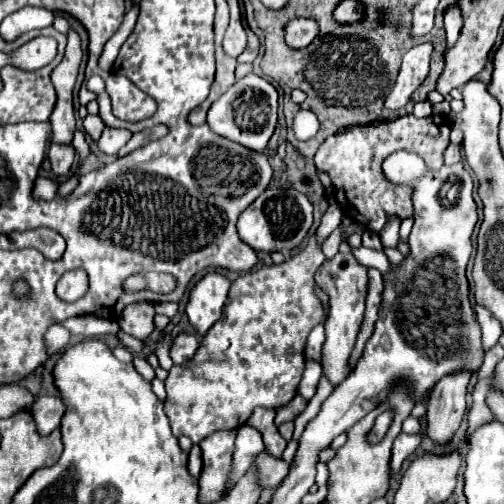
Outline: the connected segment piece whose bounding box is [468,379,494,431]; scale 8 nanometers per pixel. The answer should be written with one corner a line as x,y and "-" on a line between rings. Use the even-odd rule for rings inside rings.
488,379
478,381
476,387
474,387
472,407
470,407
470,411
468,411
468,423
470,423
468,431
472,431
472,429
476,429
478,425
488,423
488,421
494,419
492,413
490,413
490,409
486,407
486,393
488,393
488,389
490,389
490,381
488,381

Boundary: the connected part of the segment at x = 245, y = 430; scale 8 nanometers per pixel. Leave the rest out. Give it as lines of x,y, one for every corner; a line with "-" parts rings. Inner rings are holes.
242,425
238,429
236,451
232,455
232,469
223,497
226,497
236,483
238,483
238,479
242,477
242,473
246,473
250,469
250,463
254,461
254,455
260,453
262,449
264,449
264,443
262,443
260,431
254,429
254,427
250,427
250,425

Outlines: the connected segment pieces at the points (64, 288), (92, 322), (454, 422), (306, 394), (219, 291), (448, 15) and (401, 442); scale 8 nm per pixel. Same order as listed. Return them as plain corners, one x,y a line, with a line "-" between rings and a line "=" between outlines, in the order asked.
68,271
60,277
60,283
56,285
56,295
68,303
74,303
82,299
88,293
88,277
84,271
=
94,315
88,317
74,317
74,319
66,319
64,323
60,323
64,329
70,331
70,335
82,335
82,337
102,337
102,335
116,335
120,331
116,321
108,321
108,319
100,319
=
454,373
440,379
428,403
428,437
434,443
448,445
466,415
468,373
=
306,359
306,369
304,369
302,381
300,381
300,385
298,385
298,393
300,393
304,399
314,397
316,387
318,387
318,381
320,381
320,363
314,361
314,359
=
208,273
190,291
186,315
200,337
204,337
206,331
222,317
222,307
226,303
228,289
230,281
224,275
=
452,5
444,13
444,29
446,29
446,39
448,39
448,49
450,49
456,43
458,33
462,29
462,17
460,17
460,9
456,5
=
401,432
392,446
392,459
390,461
390,474
400,470
406,458
410,457
416,447
422,443
422,433
406,434

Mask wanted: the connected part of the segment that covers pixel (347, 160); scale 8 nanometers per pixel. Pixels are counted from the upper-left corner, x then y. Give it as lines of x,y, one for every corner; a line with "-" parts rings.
414,115
400,117
396,121
356,125
348,127
342,133
330,135
316,151
314,163
316,169
330,175
332,185
336,187
336,201
346,217
360,223
370,231
380,231
390,215
400,219
412,217
412,189
394,185
384,177
382,163
388,155
396,151
410,151
424,159
428,169
442,167
442,153
448,147
450,135
449,121
441,115
431,115
416,119

